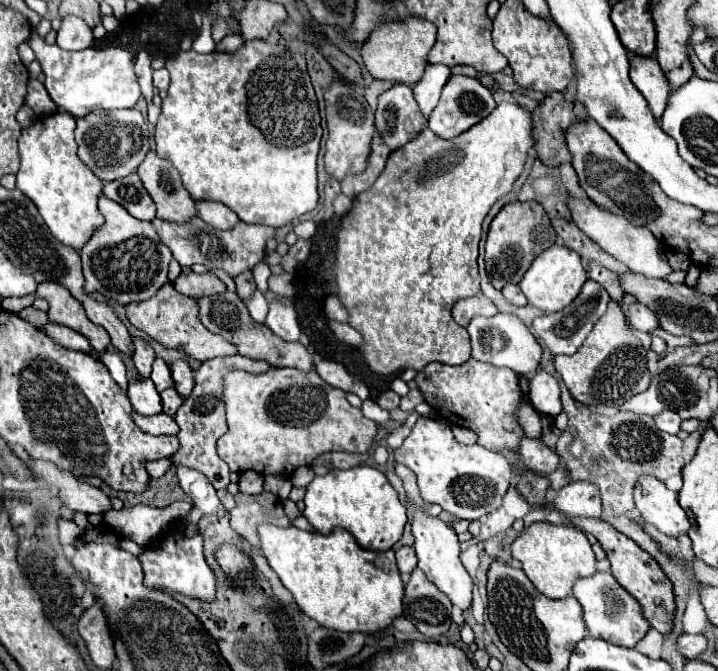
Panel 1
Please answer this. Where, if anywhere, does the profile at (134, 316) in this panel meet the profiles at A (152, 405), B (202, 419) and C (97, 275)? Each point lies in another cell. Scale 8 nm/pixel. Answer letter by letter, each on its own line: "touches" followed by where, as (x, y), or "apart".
A: apart
B: touches (219, 356)
C: touches (150, 297)

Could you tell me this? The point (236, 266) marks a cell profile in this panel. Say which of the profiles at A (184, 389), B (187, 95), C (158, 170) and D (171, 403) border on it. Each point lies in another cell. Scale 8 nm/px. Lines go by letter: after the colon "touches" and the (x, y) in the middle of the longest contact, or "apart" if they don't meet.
A: apart
B: touches (259, 223)
C: touches (174, 221)
D: apart

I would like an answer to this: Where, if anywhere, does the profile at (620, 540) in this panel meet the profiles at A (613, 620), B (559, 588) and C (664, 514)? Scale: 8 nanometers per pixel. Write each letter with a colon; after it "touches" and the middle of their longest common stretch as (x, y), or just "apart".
A: touches (632, 596)
B: touches (578, 527)
C: apart

